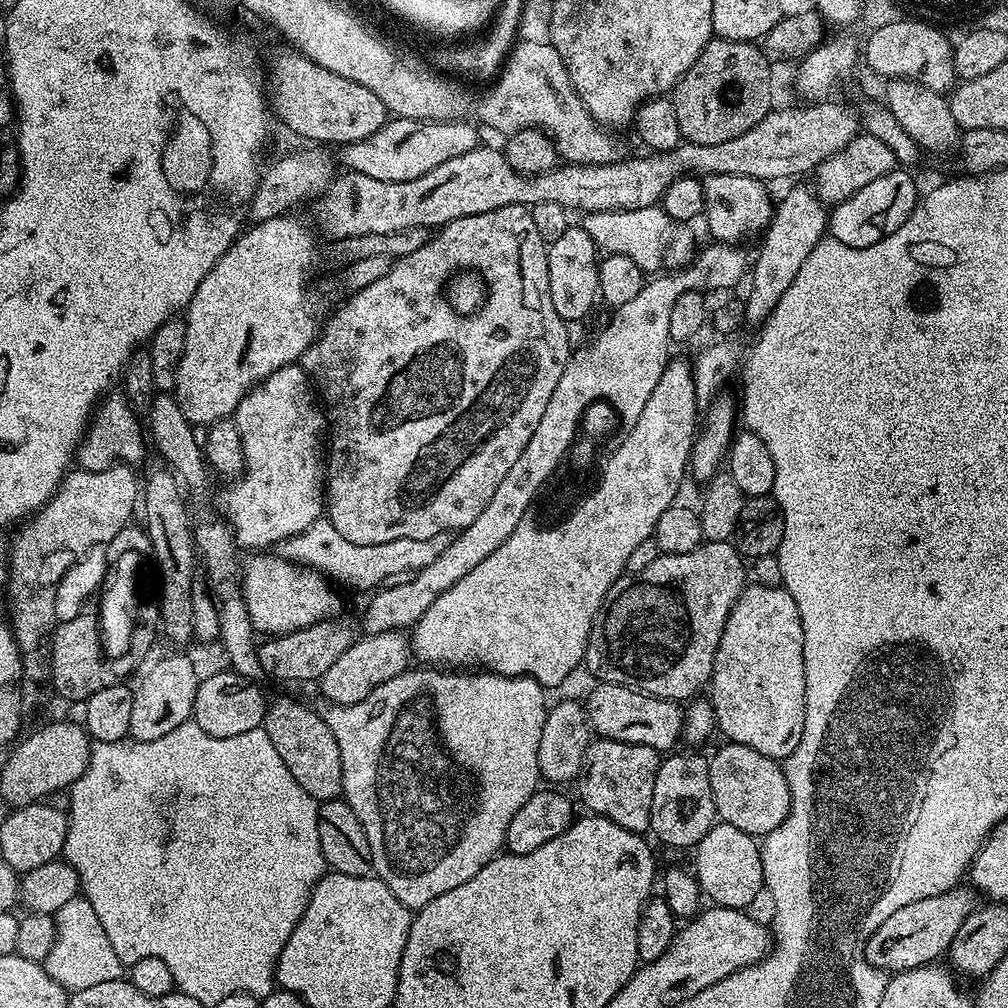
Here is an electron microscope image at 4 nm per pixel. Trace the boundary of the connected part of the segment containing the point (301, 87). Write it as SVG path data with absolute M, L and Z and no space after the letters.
M299 50L291 51L280 52L272 60L270 108L294 135L320 146L345 146L370 138L383 127L390 113L374 90L318 66Z

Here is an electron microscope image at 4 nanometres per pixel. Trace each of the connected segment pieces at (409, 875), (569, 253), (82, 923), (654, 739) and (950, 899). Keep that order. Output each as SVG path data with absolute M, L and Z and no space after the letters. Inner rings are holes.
M412 666L407 672L390 678L390 682L382 682L362 702L353 704L328 704L322 715L334 739L338 742L342 758L342 799L358 814L358 822L362 822L362 830L366 830L366 838L370 842L372 867L375 875L392 891L394 898L402 902L410 910L425 908L438 894L446 894L446 890L454 890L454 886L462 886L482 866L486 866L505 847L506 830L510 826L510 818L526 806L526 802L538 790L536 783L542 777L538 770L538 742L542 739L542 726L548 717L549 705L544 704L546 690L534 678L529 676L500 676L487 670L445 670L440 666Z
M570 226L566 234L561 234L552 244L547 245L548 250L548 281L550 282L550 302L554 302L554 310L565 322L584 320L592 312L592 307L598 304L600 295L599 268L601 257L593 238L581 226Z
M83 894L70 898L70 902L62 906L62 910L54 913L54 919L54 946L50 946L50 954L46 954L42 961L44 969L54 982L73 993L86 990L86 986L98 986L102 982L121 979L122 965L118 954L114 954L114 946L110 946L110 938L106 938L106 930L102 930L102 922L98 922L94 906L90 906L90 902Z
M600 682L595 686L597 688L586 699L586 711L591 731L597 737L650 746L661 754L677 747L676 740L678 744L684 730L685 714L685 709L677 701L648 696L621 684Z
M957 886L930 898L910 902L910 906L902 906L902 910L894 910L894 914L890 914L890 918L886 918L886 922L874 930L864 945L862 951L865 960L885 974L914 970L939 961L940 955L943 952L945 955L951 949L958 930L962 930L962 922L966 922L966 918L976 911L978 901L975 895L977 893L971 887Z

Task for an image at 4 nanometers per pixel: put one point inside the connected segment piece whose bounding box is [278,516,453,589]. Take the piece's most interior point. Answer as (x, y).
(321, 547)

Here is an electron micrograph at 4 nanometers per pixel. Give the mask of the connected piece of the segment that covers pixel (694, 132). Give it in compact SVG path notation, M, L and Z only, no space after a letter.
M719 38L709 40L708 45L702 50L702 54L694 62L694 66L690 66L690 70L686 70L686 74L676 83L675 89L670 96L674 106L674 114L678 114L678 130L681 137L690 144L727 142L729 138L738 138L738 134L746 134L746 130L750 130L750 126L758 126L758 122L762 122L762 118L766 118L766 114L773 111L774 108L774 103L772 104L772 72L768 67L770 67L768 57L755 43L746 40L721 40Z

